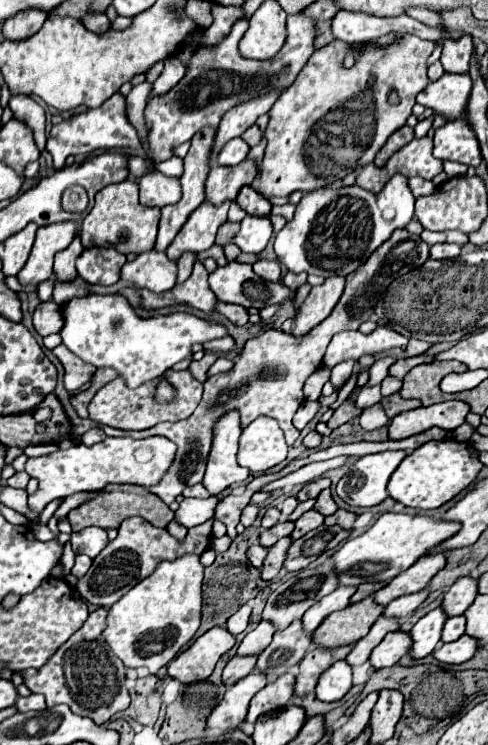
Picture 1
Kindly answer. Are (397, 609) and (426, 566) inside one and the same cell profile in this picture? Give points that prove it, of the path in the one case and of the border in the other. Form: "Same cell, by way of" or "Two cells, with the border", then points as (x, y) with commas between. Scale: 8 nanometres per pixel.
Two cells, with the border (384, 607), (390, 604), (392, 600), (400, 598), (400, 596), (412, 595), (414, 594), (414, 592), (420, 592), (420, 590), (427, 588)

